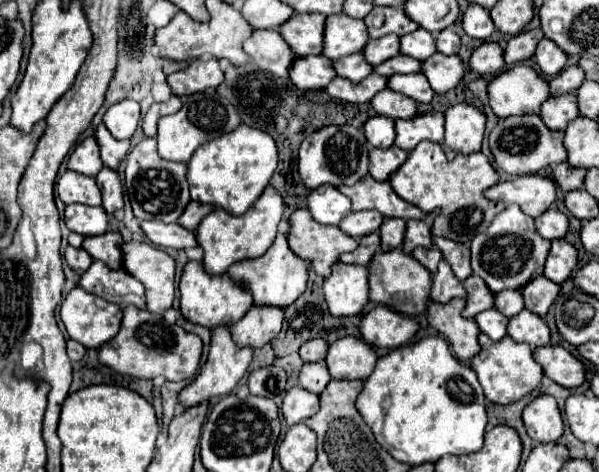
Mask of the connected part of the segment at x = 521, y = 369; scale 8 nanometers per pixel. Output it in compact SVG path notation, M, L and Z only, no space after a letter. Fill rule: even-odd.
M479 333L479 345L481 351L471 359L471 369L477 373L483 393L491 403L499 403L499 405L515 403L523 395L529 395L533 389L539 387L543 369L533 359L533 351L529 345L517 343L511 337L503 337L501 341L491 341L485 333Z

